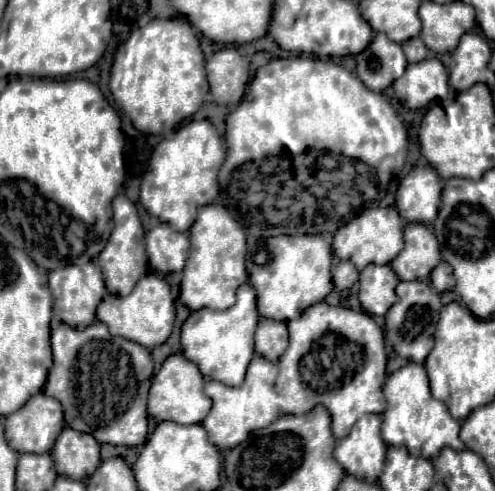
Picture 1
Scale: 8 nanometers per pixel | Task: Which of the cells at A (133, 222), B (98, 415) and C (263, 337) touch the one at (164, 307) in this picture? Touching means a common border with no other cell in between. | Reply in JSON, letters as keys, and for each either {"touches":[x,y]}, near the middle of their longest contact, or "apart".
{"A":{"touches":[126,294]},"B":{"touches":[123,336]},"C":"apart"}

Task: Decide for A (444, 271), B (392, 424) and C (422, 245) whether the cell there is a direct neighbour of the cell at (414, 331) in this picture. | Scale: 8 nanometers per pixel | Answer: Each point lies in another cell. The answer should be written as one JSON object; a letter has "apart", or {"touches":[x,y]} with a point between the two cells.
{"A":{"touches":[433,287]},"B":{"touches":[414,361]},"C":{"touches":[414,279]}}

